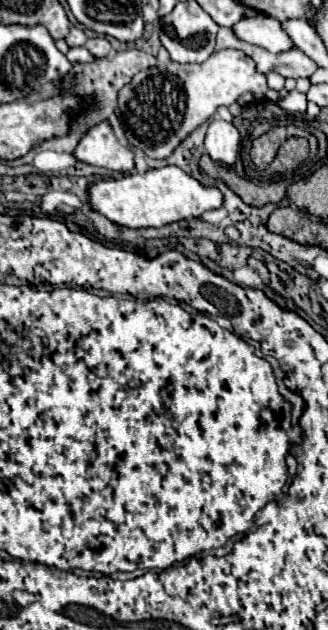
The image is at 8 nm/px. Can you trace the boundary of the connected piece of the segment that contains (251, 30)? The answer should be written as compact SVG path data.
M255 17L255 19L241 19L235 27L233 27L235 35L239 35L239 39L259 45L267 51L279 53L279 51L287 51L293 47L291 39L287 39L287 35L283 35L283 29L279 27L279 21L273 17Z

